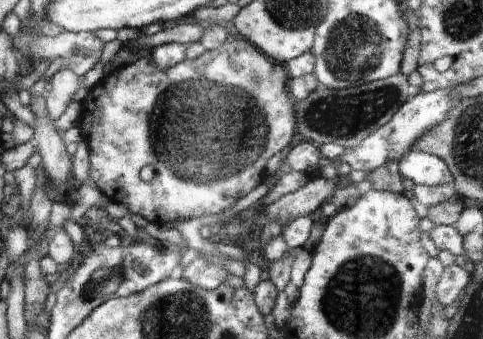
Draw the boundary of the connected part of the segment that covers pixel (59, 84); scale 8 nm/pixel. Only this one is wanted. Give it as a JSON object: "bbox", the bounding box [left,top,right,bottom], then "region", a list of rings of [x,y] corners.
{"bbox":[44,65,83,122],"region":[[[60,65],[50,74],[49,82],[51,82],[51,91],[44,94],[44,99],[49,117],[55,122],[72,102],[72,96],[75,96],[83,83],[83,77]]]}

